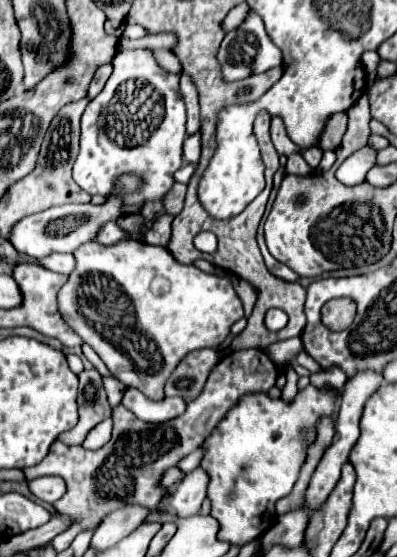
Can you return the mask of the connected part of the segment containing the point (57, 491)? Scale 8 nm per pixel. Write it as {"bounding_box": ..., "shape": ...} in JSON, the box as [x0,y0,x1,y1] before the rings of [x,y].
{"bounding_box":[29,476,65,504],"shape":[[[41,476],[35,480],[29,480],[29,490],[35,498],[53,504],[65,494],[65,482],[59,476]]]}

